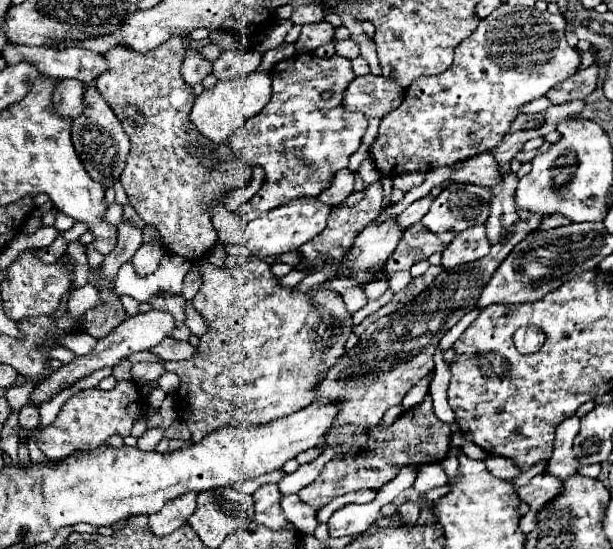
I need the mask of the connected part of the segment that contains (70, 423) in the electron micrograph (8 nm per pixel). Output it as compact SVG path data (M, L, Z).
M118 381L112 391L102 389L86 389L76 395L72 395L64 407L60 409L58 417L52 425L48 425L36 439L38 447L44 451L48 459L64 459L70 453L78 449L94 449L102 443L106 443L108 437L114 433L126 437L130 435L130 429L134 421L140 417L142 409L146 405L146 399L138 395L138 387L134 381Z

